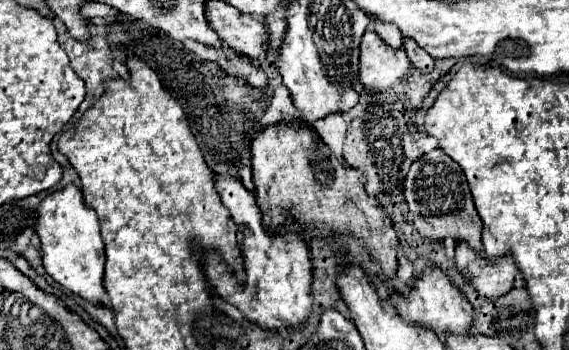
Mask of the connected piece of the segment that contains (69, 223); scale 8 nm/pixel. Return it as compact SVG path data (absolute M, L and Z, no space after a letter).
M70 183L40 203L36 233L42 241L42 263L46 273L58 281L68 291L80 295L88 303L102 307L104 305L104 243L98 229L98 217L84 203L82 191L78 185Z

